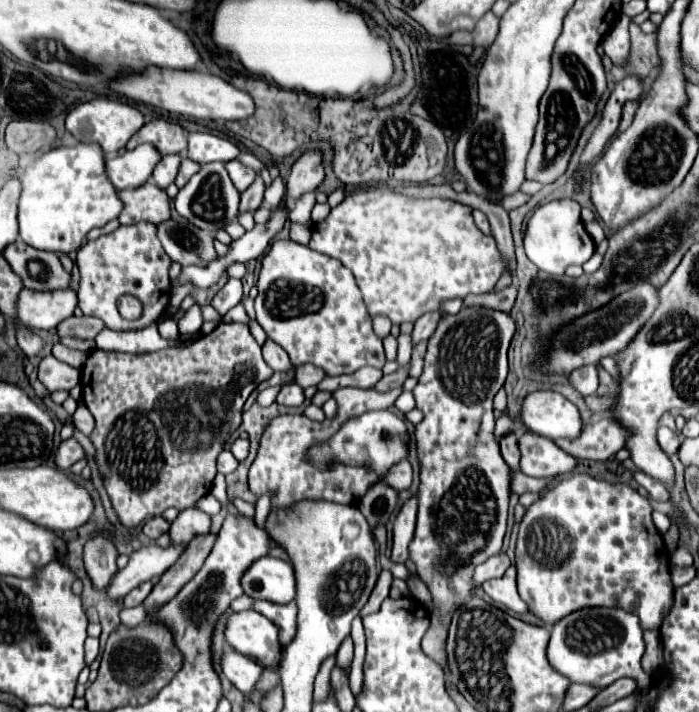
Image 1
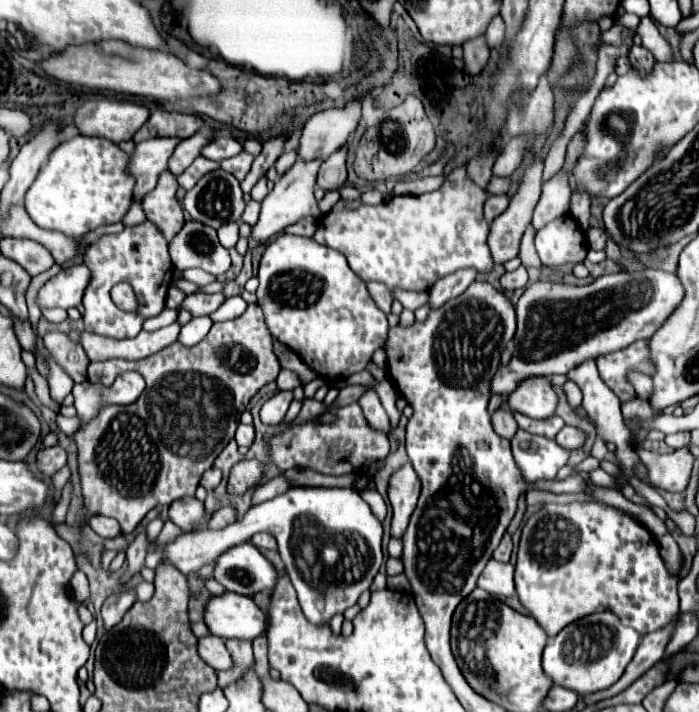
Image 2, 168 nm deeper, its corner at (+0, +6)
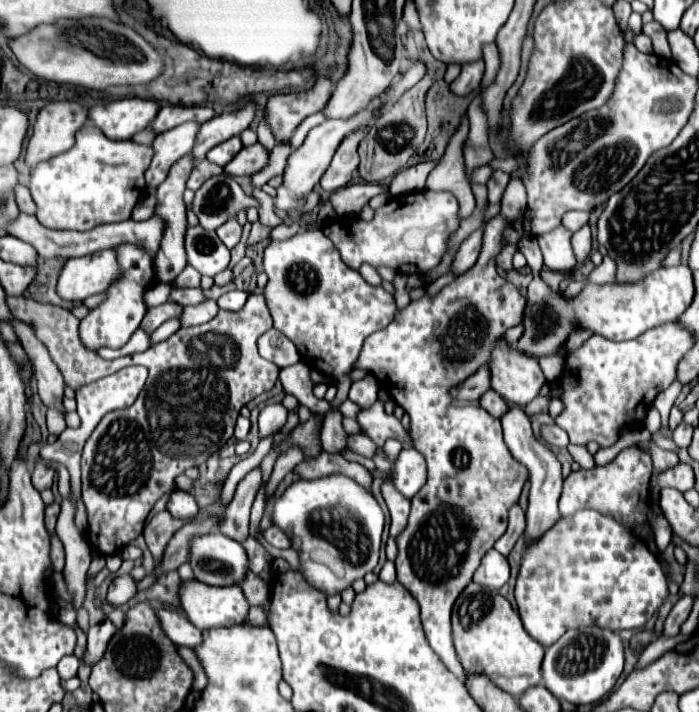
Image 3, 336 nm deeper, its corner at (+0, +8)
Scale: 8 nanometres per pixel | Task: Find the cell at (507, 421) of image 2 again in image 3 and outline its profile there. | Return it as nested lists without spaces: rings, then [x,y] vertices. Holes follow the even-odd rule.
[[[488,389],[488,391],[480,397],[480,405],[482,405],[490,415],[494,415],[496,419],[498,419],[500,415],[504,415],[504,411],[508,411],[506,401],[504,401],[500,395],[496,395],[496,391],[492,391],[492,389]]]

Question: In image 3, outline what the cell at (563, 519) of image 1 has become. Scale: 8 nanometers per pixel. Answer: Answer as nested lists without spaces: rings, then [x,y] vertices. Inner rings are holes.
[[[578,511],[572,517],[562,517],[536,541],[536,545],[526,547],[522,555],[520,575],[516,581],[516,605],[526,633],[540,645],[550,647],[568,629],[592,625],[612,631],[644,629],[646,621],[668,597],[668,585],[656,555],[648,547],[636,547],[636,543],[632,531],[598,511]]]

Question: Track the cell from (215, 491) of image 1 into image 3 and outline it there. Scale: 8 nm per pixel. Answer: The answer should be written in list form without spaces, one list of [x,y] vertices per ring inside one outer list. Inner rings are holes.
[[[328,475],[312,481],[298,479],[294,481],[282,497],[274,501],[274,523],[286,531],[292,539],[292,547],[300,553],[300,561],[304,567],[306,581],[326,595],[342,593],[342,589],[350,587],[354,579],[364,577],[378,565],[380,551],[380,535],[384,529],[384,513],[374,499],[374,495],[346,475]]]

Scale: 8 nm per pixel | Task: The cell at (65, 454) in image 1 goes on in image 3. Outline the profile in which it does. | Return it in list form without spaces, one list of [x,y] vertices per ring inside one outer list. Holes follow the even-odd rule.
[[[36,465],[34,467],[34,473],[32,473],[32,485],[36,491],[44,491],[44,489],[50,489],[54,483],[54,469],[52,467],[46,467],[46,465]]]

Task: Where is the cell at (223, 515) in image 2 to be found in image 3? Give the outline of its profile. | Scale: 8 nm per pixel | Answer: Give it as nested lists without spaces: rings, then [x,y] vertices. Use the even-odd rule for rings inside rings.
[[[252,469],[236,489],[236,495],[232,503],[226,509],[226,519],[220,525],[220,531],[228,535],[230,539],[244,543],[248,537],[248,519],[250,519],[250,507],[254,503],[254,497],[262,485],[262,469]]]

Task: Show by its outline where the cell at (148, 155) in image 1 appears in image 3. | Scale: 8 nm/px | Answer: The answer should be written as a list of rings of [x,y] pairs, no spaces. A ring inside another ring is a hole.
[[[184,123],[184,125],[174,127],[172,131],[160,133],[154,139],[154,143],[152,143],[154,157],[146,171],[148,187],[158,187],[166,179],[170,167],[180,157],[184,157],[192,151],[198,131],[200,131],[200,123]]]

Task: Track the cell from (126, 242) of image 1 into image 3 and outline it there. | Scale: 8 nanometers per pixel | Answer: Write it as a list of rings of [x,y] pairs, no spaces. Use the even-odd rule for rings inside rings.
[[[116,247],[118,251],[118,263],[124,269],[122,279],[118,279],[108,291],[106,291],[106,301],[92,309],[82,321],[80,321],[80,341],[86,349],[96,351],[100,347],[110,347],[110,349],[118,349],[122,347],[130,335],[140,327],[140,321],[146,313],[146,305],[144,305],[144,291],[152,285],[154,279],[154,265],[150,255],[144,255],[138,247]]]

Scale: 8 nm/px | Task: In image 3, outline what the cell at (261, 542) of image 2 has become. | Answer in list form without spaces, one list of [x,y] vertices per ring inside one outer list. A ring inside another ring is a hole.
[[[272,525],[264,531],[264,537],[268,543],[272,543],[274,547],[280,547],[280,549],[288,549],[290,547],[290,539],[288,535],[278,527],[278,525]]]

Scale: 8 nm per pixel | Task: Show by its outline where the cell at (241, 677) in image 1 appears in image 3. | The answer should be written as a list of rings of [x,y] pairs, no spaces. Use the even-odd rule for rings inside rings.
[[[164,607],[154,609],[156,617],[160,621],[160,627],[164,629],[164,635],[176,643],[176,645],[186,645],[186,647],[194,647],[200,643],[202,639],[202,631],[196,629],[182,611],[170,611]]]

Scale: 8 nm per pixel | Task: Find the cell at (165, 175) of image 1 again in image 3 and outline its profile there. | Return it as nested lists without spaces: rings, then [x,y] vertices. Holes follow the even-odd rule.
[[[248,101],[238,111],[216,115],[214,119],[210,119],[208,123],[204,123],[200,127],[200,133],[198,133],[196,145],[192,149],[192,155],[200,161],[206,159],[208,149],[212,149],[212,147],[228,141],[230,137],[240,135],[244,129],[248,129],[254,115],[256,115],[256,103],[254,101]]]

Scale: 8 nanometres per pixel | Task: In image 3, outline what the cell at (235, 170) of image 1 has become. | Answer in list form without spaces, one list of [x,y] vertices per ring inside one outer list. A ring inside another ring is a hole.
[[[254,143],[250,147],[244,147],[226,167],[224,171],[228,175],[254,175],[258,173],[260,169],[264,169],[268,165],[268,159],[270,159],[270,151],[260,145],[260,143]]]

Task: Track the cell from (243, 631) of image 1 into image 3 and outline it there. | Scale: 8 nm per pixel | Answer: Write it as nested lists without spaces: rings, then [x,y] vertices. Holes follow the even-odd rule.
[[[190,579],[190,581],[182,581],[182,585],[178,589],[178,597],[180,597],[180,607],[184,609],[186,617],[198,629],[212,629],[212,627],[242,623],[248,615],[248,609],[250,609],[250,605],[248,605],[248,601],[246,601],[246,597],[238,585],[212,587],[212,585],[204,585],[196,579]]]

